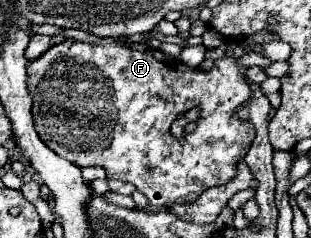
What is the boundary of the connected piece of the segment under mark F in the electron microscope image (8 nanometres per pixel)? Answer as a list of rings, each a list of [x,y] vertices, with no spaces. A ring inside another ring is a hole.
[[[106,38],[102,44],[96,42],[78,42],[78,40],[64,40],[56,46],[52,46],[46,54],[42,54],[42,58],[34,60],[28,64],[30,70],[30,94],[34,98],[34,106],[32,106],[32,114],[34,114],[34,126],[38,128],[38,134],[42,138],[42,142],[46,142],[46,146],[50,146],[58,156],[62,158],[70,158],[70,162],[74,162],[76,166],[102,166],[106,170],[106,174],[110,178],[122,180],[122,182],[130,182],[134,184],[150,202],[150,206],[154,208],[162,208],[162,206],[170,206],[174,202],[192,202],[196,200],[206,188],[214,186],[214,184],[222,184],[228,182],[234,176],[236,164],[244,158],[246,150],[250,148],[250,142],[254,140],[254,126],[248,120],[238,120],[234,118],[234,108],[240,106],[242,102],[246,102],[250,98],[250,84],[246,80],[246,66],[240,64],[238,58],[234,56],[222,56],[220,60],[214,62],[214,68],[210,72],[202,72],[202,70],[194,70],[190,66],[186,66],[184,62],[180,64],[176,58],[170,58],[168,54],[164,54],[162,50],[154,50],[148,44],[124,44],[124,42],[116,42],[112,38]],[[192,104],[212,104],[210,106],[202,106],[202,114],[198,120],[198,128],[196,132],[186,134],[184,138],[176,140],[170,134],[170,124],[176,120],[176,116],[184,110],[188,110]]]

